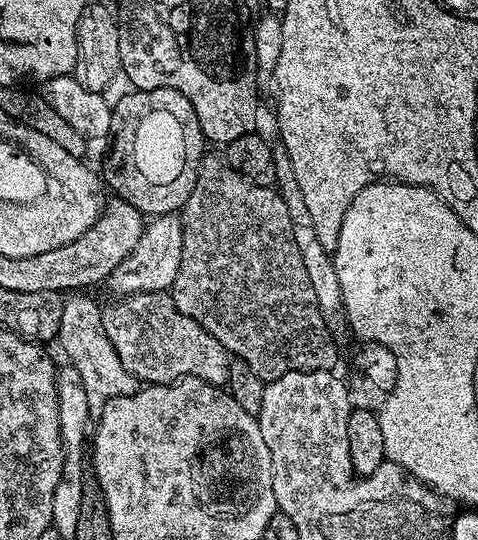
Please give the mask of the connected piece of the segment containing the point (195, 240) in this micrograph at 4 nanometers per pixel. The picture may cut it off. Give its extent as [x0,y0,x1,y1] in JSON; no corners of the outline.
[171,156,339,383]

